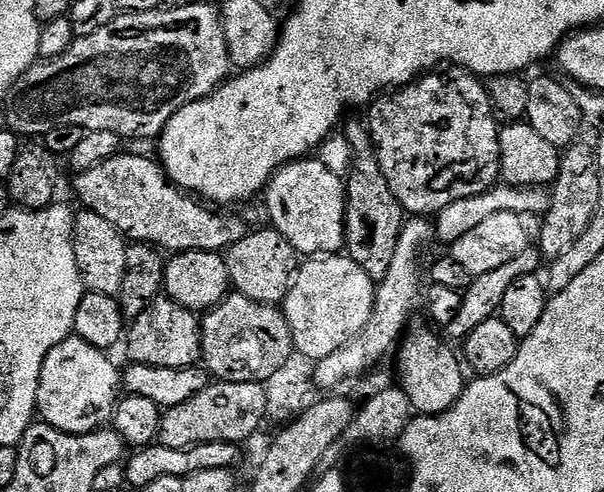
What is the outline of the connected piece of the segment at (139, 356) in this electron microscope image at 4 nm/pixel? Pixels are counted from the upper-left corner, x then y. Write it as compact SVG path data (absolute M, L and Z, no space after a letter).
M156 299L126 326L125 345L130 360L149 367L189 367L201 357L200 318L170 299Z

